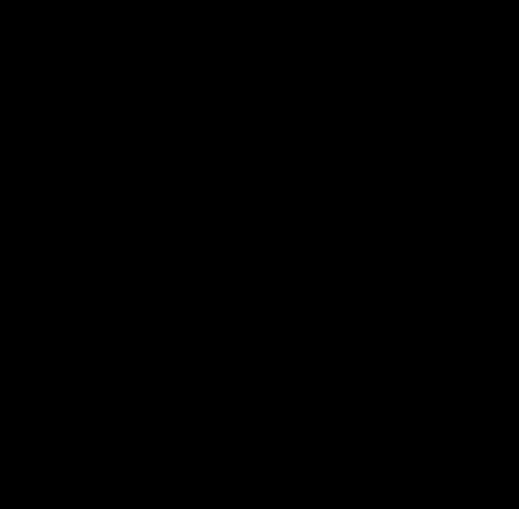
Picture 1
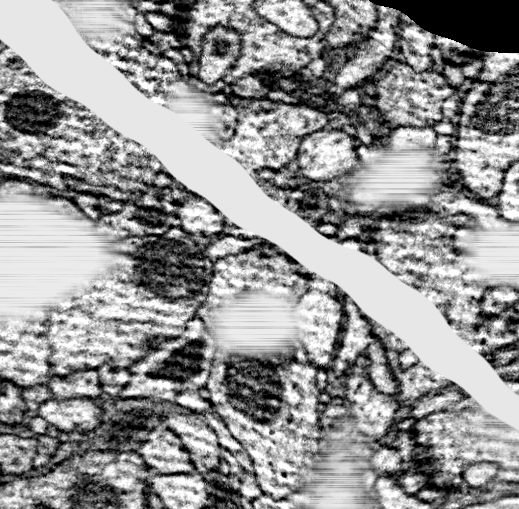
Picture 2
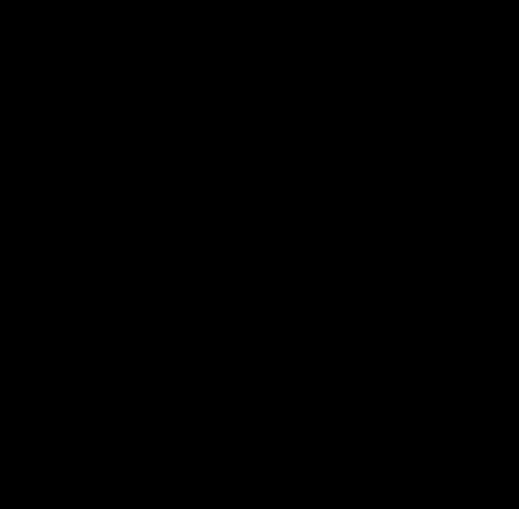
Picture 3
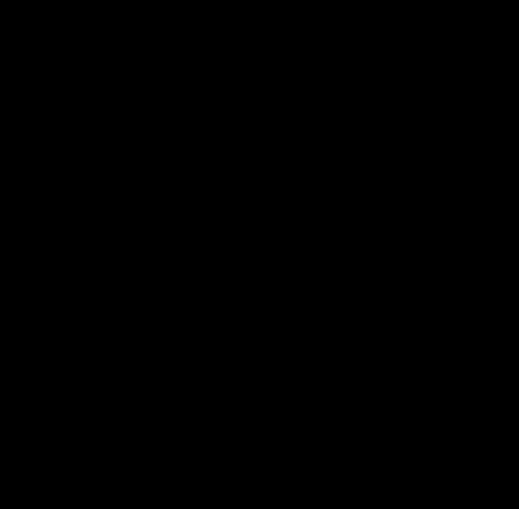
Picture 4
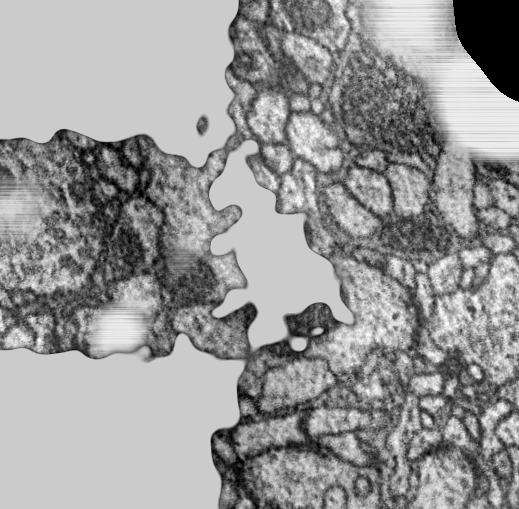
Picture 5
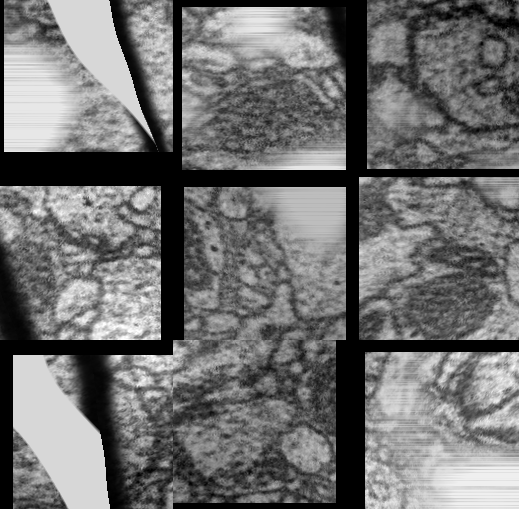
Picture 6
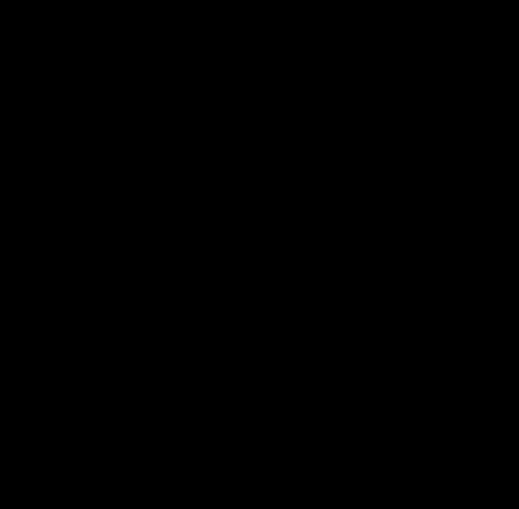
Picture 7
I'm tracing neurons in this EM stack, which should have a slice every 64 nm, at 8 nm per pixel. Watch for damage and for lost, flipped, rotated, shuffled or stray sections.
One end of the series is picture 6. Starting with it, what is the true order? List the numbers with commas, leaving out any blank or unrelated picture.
6, 5, 2

